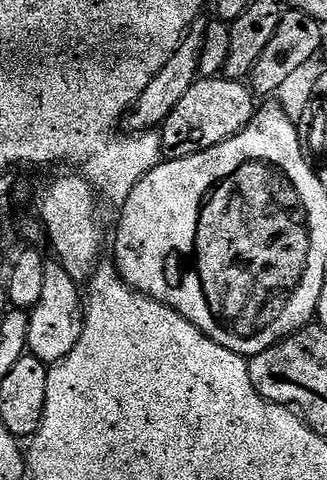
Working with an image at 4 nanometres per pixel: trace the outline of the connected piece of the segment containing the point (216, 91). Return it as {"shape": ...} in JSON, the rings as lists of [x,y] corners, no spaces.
{"shape":[[[227,77],[197,78],[186,97],[174,105],[170,117],[166,117],[159,128],[163,150],[181,156],[210,149],[237,135],[248,125],[257,110],[257,96],[247,82]]]}

